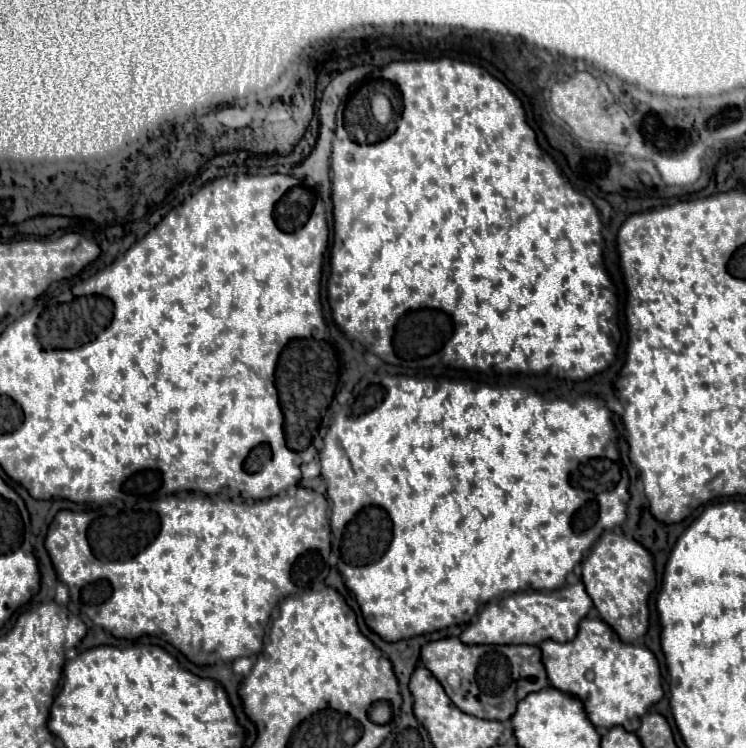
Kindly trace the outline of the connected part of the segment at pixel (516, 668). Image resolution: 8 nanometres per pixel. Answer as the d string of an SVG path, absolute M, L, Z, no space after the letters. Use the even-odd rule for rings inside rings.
M443 638L425 644L421 648L421 660L423 666L435 674L459 710L485 720L507 722L527 694L549 686L541 650L529 644L463 644L459 638ZM451 674L457 676L457 684L451 682Z

